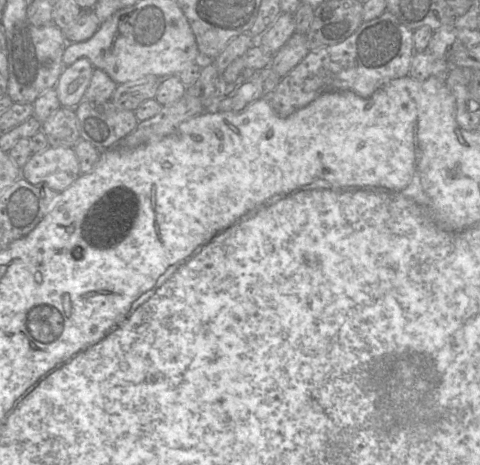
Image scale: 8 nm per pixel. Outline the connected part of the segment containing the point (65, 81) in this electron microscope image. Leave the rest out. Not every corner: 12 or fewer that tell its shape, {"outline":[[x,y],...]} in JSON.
{"outline":[[80,58],[64,67],[56,84],[61,106],[84,99],[94,66]]}

